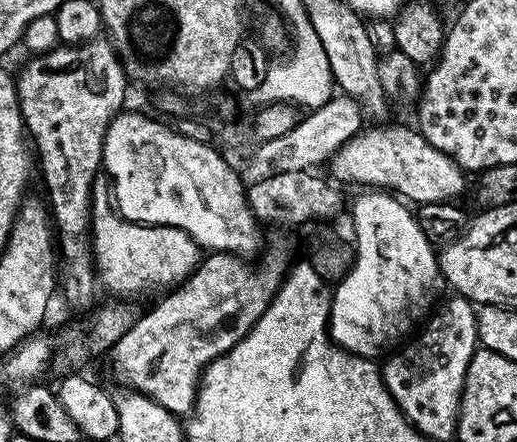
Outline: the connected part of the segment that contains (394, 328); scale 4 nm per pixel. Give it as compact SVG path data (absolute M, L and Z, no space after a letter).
M393 192L359 193L362 194L355 199L354 206L351 204L348 209L348 213L354 216L354 259L348 275L333 286L334 293L330 297L330 337L334 344L355 353L357 357L378 359L399 343L405 342L415 332L419 322L435 308L439 300L438 292L444 289L444 278L438 266L439 254L435 246L430 244L427 230L422 230L421 223L405 209L407 206Z

